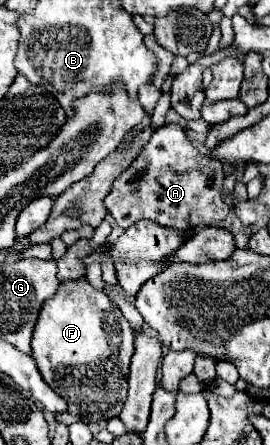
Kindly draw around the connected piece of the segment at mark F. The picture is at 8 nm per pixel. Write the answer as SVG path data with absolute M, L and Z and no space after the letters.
M87 278L65 280L59 284L59 292L51 296L43 308L31 336L31 356L41 372L43 380L69 404L69 412L81 416L87 424L103 424L113 416L119 416L127 398L129 362L133 356L133 330L123 318L121 310L109 300L109 296L93 288Z

